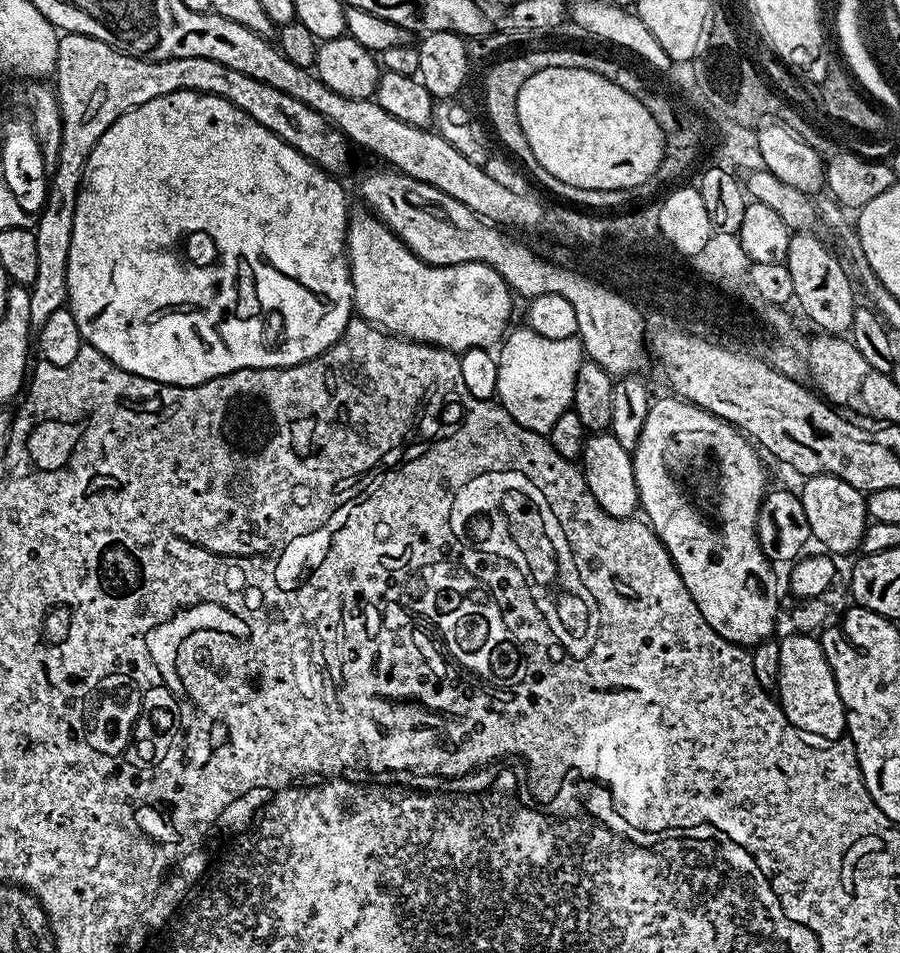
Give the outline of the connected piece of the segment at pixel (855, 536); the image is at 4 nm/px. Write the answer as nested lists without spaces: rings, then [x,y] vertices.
[[[833,475],[809,476],[803,481],[803,484],[800,499],[811,528],[811,537],[816,542],[817,540],[820,542],[824,547],[821,549],[827,550],[837,557],[844,556],[847,552],[855,553],[860,537],[864,535],[870,523],[865,493],[850,486],[850,482],[843,482],[840,478],[834,478]]]

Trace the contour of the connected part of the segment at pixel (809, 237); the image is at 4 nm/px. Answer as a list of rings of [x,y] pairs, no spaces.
[[[797,232],[788,241],[787,266],[790,270],[790,279],[794,285],[792,291],[795,303],[800,303],[800,308],[820,327],[821,333],[844,334],[852,327],[854,310],[858,306],[858,300],[852,293],[854,289],[853,279],[846,271],[845,265],[828,250],[827,246],[812,232]]]

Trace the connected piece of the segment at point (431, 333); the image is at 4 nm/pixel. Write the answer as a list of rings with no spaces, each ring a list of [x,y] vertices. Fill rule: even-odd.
[[[353,211],[348,217],[348,267],[352,274],[354,308],[363,319],[393,336],[432,344],[448,352],[461,354],[471,348],[491,349],[503,341],[509,331],[514,293],[506,281],[488,264],[451,264],[434,266],[419,260],[397,236],[371,211]]]

